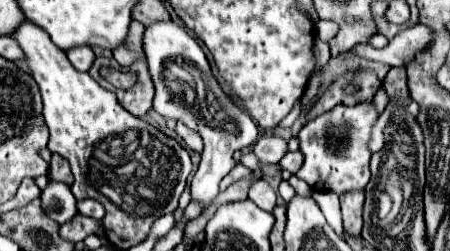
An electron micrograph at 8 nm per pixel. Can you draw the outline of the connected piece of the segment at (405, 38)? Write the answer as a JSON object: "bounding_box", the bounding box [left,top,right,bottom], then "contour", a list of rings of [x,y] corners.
{"bounding_box":[355,24,433,66],"contour":[[[417,24],[413,28],[407,28],[399,32],[383,50],[375,50],[367,44],[355,46],[355,54],[373,62],[383,62],[389,66],[405,66],[415,58],[417,50],[423,50],[433,40],[433,32],[427,30],[427,26]]]}

